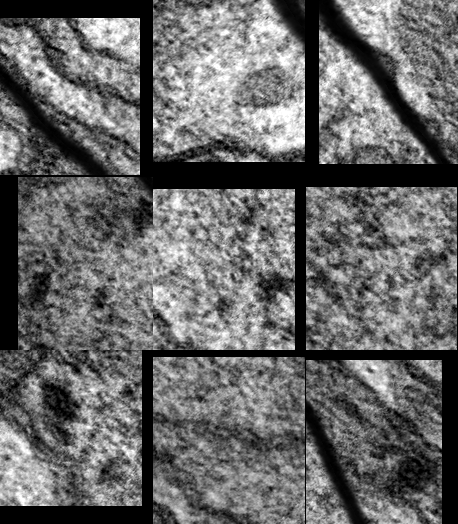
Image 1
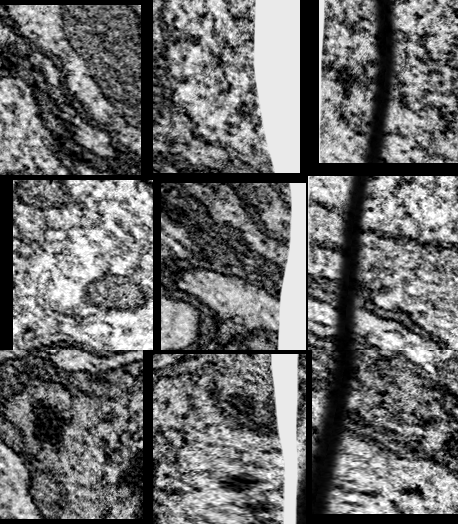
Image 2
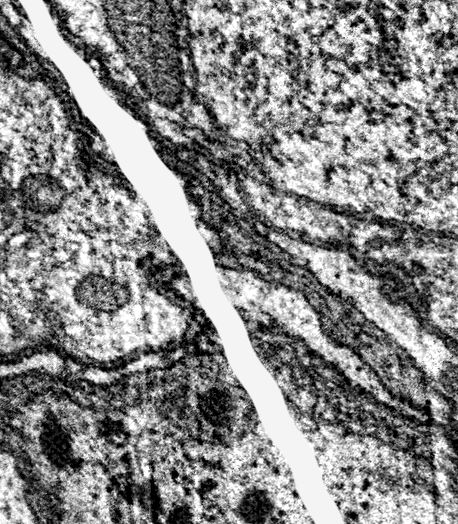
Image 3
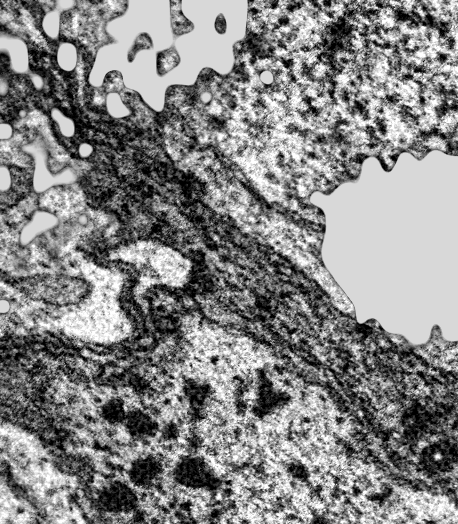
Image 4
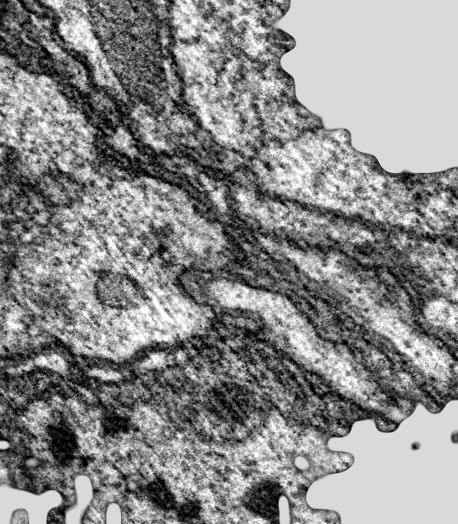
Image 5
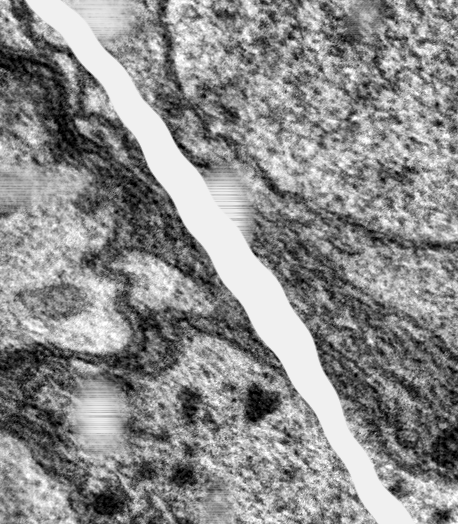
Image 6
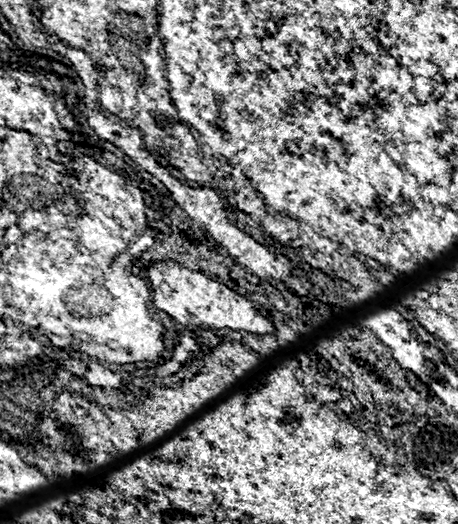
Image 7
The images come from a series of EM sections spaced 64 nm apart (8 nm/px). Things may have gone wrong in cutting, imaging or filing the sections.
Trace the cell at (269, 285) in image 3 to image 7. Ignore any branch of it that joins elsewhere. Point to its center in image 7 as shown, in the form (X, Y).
(191, 298)

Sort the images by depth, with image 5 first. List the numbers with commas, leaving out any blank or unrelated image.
5, 3, 2, 1, 7, 6, 4

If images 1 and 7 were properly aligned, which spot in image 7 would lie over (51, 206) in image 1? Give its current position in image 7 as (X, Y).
(177, 407)

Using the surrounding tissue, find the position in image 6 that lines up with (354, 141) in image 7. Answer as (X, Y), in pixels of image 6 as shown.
(360, 121)

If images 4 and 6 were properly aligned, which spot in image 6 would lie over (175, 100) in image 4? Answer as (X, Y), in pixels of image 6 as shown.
(186, 92)

